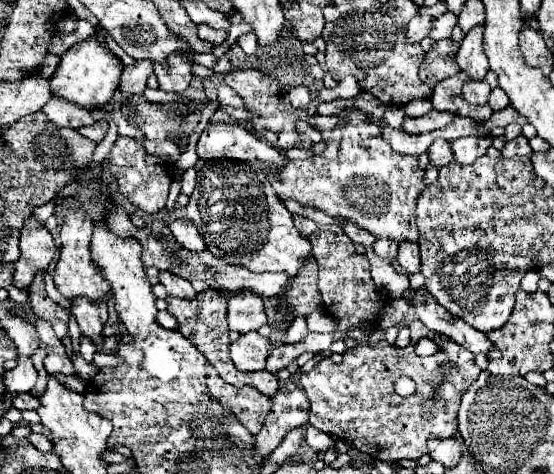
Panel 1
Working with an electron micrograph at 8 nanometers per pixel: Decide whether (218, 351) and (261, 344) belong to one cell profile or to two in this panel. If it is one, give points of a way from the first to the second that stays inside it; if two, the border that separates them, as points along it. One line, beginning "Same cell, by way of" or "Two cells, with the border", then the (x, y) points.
Two cells, with the border (231, 343), (229, 346), (230, 357), (232, 358), (234, 365), (241, 372), (256, 372), (265, 370)

